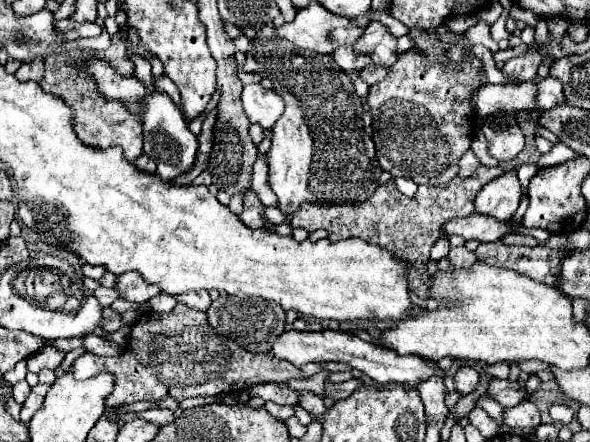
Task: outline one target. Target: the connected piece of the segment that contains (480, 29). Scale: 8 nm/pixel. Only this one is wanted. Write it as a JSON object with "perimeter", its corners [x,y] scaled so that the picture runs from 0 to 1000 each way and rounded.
{"perimeter":[[[812,50],[812,54],[802,59],[798,68],[792,68],[792,72],[785,77],[785,86],[795,90],[798,100],[819,100],[819,104],[825,104],[832,118],[842,118],[846,104],[842,104],[842,95],[832,86],[832,72],[829,72],[829,68],[832,68],[829,54]]]}

